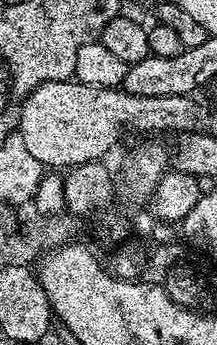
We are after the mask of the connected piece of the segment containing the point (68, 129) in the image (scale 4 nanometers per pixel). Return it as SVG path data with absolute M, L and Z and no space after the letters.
M72 79L46 81L38 85L18 107L18 132L26 143L31 156L39 161L44 169L67 169L83 163L103 160L104 154L120 139L124 130L128 131L176 131L191 133L201 130L200 107L192 95L174 97L134 97L123 89L114 87L91 87Z

